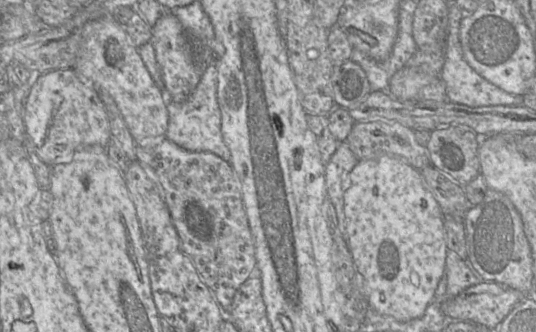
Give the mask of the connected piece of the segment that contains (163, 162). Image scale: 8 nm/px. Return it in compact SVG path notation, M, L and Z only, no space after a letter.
M169 139L154 147L137 145L136 160L157 176L164 189L166 203L183 251L192 260L201 280L210 289L224 314L228 313L237 290L257 268L255 245L244 208L241 183L232 165L211 152L184 150Z

